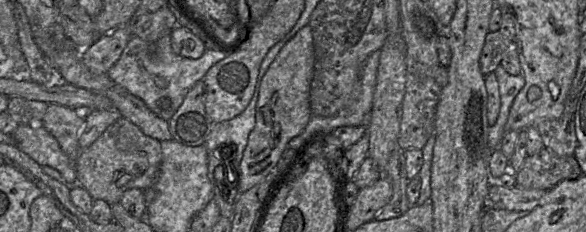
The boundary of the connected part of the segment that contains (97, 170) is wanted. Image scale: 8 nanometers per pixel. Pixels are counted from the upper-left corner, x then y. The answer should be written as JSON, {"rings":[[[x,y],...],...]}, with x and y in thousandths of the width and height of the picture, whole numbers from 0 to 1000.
{"rings":[[[203,509],[148,638],[140,642],[128,728],[131,793],[145,810],[159,858],[172,858],[193,884],[205,871],[218,815],[244,823],[256,810],[276,694],[275,612],[251,586],[215,509]]]}

